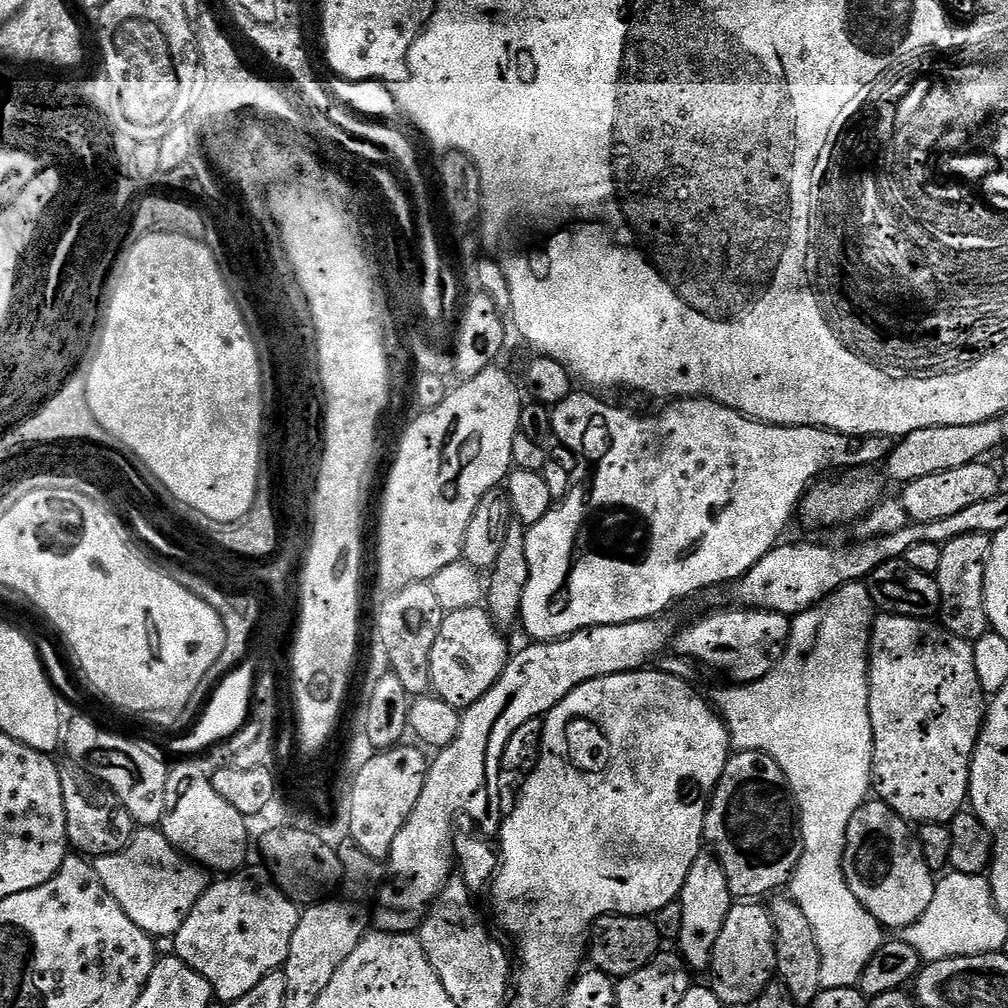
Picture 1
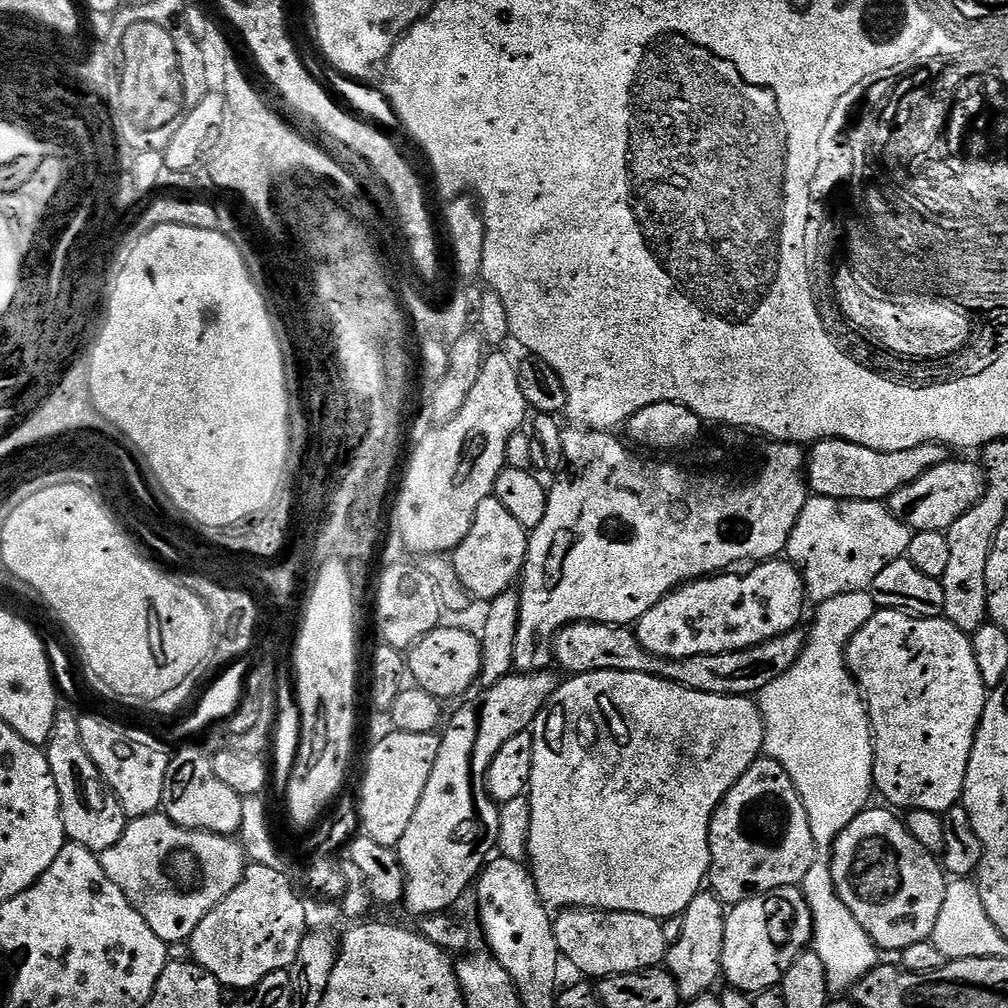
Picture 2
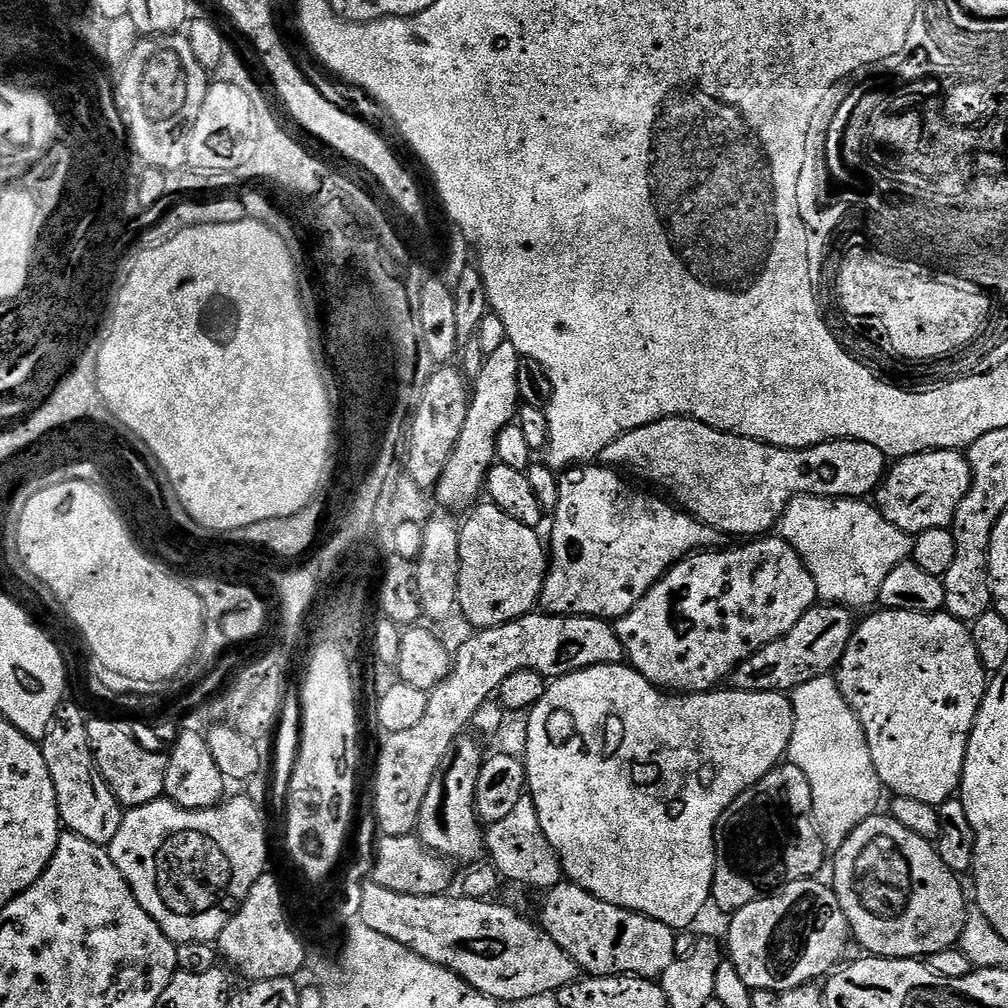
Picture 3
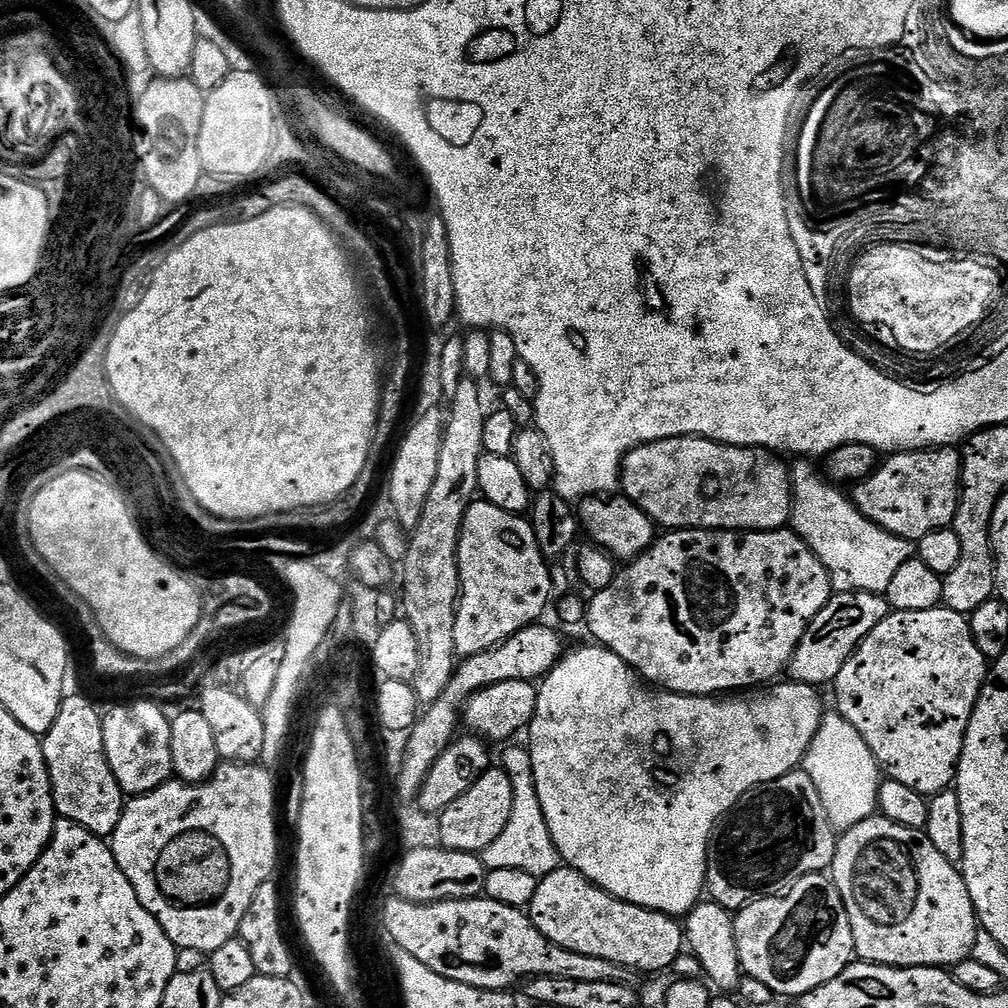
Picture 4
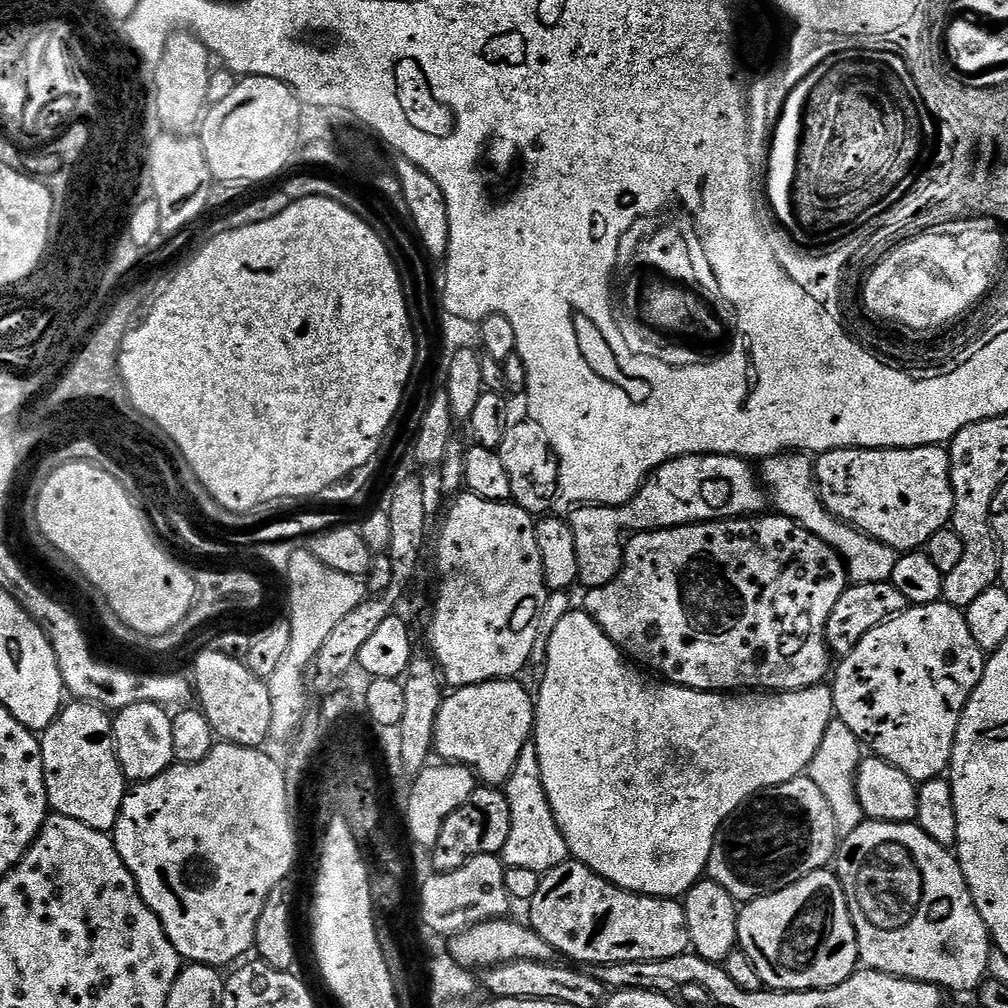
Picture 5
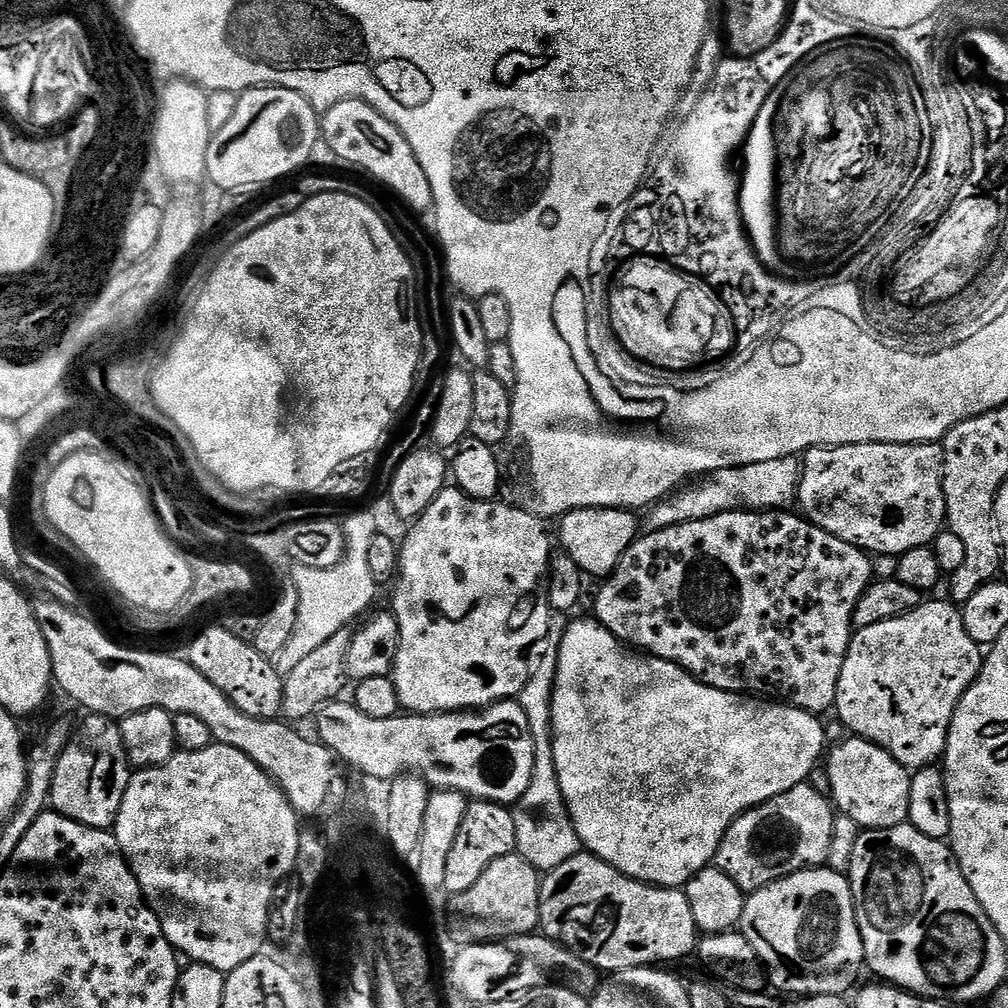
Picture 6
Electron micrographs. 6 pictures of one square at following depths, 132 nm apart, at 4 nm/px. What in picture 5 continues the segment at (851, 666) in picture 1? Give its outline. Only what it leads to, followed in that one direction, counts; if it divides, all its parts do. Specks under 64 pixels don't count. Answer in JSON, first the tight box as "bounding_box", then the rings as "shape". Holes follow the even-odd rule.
{"bounding_box":[807,718,866,837],"shape":[[[833,718],[826,734],[822,734],[822,742],[808,764],[807,775],[822,790],[826,802],[830,802],[830,810],[834,814],[834,822],[841,837],[849,836],[856,827],[864,823],[866,817],[856,797],[856,771],[860,769],[862,745],[859,738],[843,724],[840,719]]]}

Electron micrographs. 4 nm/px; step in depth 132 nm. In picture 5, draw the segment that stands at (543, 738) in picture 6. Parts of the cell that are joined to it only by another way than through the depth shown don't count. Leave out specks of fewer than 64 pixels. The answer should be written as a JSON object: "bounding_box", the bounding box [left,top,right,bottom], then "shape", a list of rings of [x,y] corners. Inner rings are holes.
{"bounding_box":[502,743,570,874],"shape":[[[535,743],[522,746],[522,754],[518,754],[518,762],[510,774],[507,784],[503,785],[503,794],[510,802],[510,838],[506,838],[506,846],[502,859],[509,869],[517,868],[520,872],[536,872],[543,874],[554,870],[562,862],[570,858],[566,838],[562,838],[562,830],[554,822],[554,810],[550,810],[550,802],[546,798],[546,786],[542,786],[542,770],[538,766],[538,750]]]}

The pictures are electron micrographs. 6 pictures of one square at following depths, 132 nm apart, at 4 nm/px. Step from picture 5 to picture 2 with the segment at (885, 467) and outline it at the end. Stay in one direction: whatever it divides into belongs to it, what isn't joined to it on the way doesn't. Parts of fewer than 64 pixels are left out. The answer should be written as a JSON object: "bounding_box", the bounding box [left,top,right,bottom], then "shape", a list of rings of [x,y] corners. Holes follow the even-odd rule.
{"bounding_box":[890,458,988,533],"shape":[[[949,458],[945,464],[934,466],[934,470],[926,470],[922,478],[904,484],[902,490],[891,496],[890,507],[893,514],[913,532],[934,530],[947,533],[950,525],[958,522],[966,510],[973,508],[984,497],[987,488],[988,478],[979,463],[971,464],[968,460]]]}

